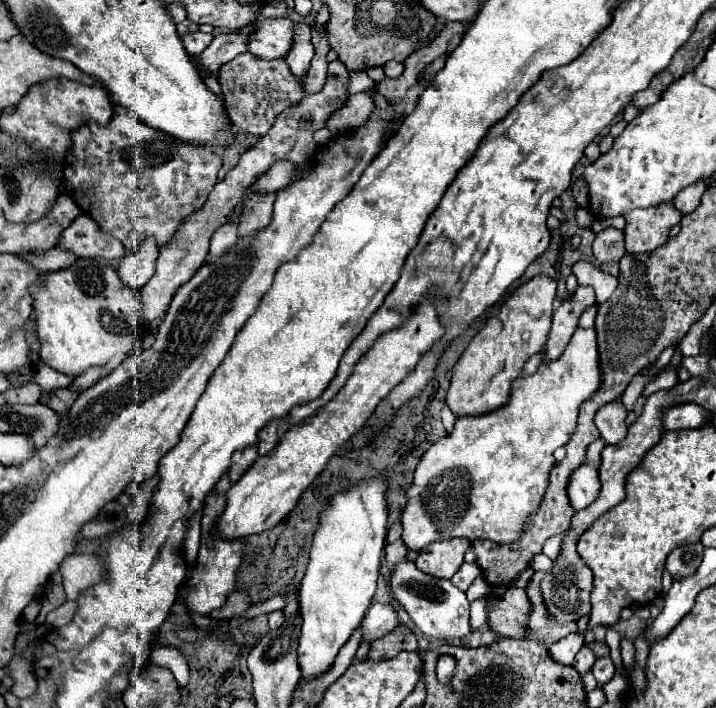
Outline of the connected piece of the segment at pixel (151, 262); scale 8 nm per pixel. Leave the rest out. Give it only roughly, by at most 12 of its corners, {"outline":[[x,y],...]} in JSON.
{"outline":[[147,238],[117,268],[121,282],[139,292],[155,274],[157,244]]}

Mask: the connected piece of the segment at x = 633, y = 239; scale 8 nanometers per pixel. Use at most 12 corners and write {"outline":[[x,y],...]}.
{"outline":[[673,202],[625,214],[625,252],[653,252],[683,214]]}

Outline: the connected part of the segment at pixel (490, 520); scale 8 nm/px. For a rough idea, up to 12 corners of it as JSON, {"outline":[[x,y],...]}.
{"outline":[[595,330],[461,416],[401,514],[419,552],[513,542],[601,384]]}

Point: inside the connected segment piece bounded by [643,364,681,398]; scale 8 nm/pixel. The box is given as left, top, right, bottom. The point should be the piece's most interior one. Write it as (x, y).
(666, 380)

